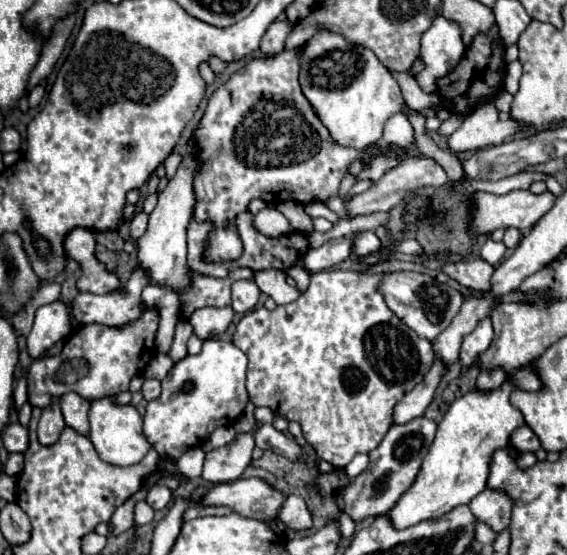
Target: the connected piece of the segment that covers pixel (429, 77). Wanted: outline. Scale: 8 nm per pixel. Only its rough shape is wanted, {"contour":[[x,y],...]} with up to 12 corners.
{"contour":[[444,16],[422,34],[424,92],[462,60],[460,26]]}

